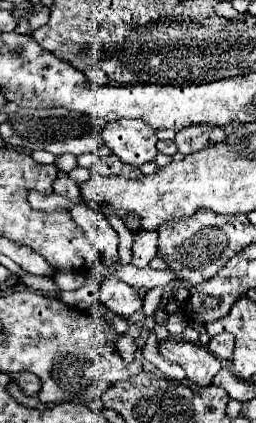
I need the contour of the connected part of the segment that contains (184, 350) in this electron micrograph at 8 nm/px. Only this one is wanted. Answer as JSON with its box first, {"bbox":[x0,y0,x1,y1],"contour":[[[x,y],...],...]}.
{"bbox":[158,340,222,386],"contour":[[[160,340],[158,354],[182,366],[190,382],[198,386],[208,386],[216,372],[222,368],[222,362],[208,352],[208,348],[192,342],[178,342],[178,340]]]}

